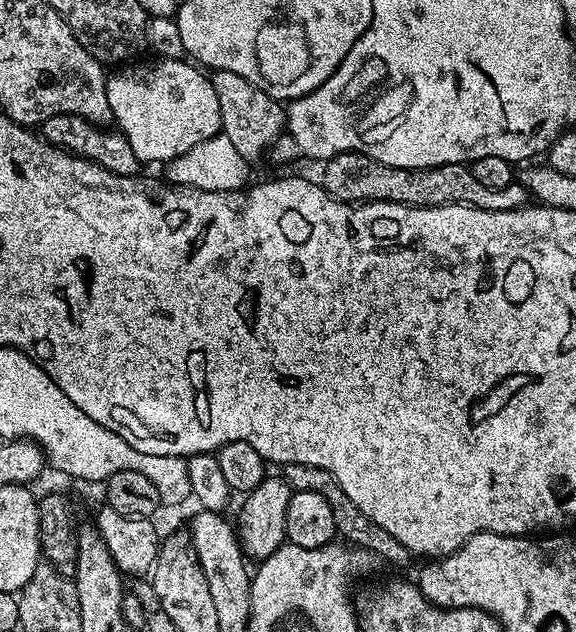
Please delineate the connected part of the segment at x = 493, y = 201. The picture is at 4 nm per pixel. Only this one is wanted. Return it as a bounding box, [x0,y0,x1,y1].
[319,152,530,210]

